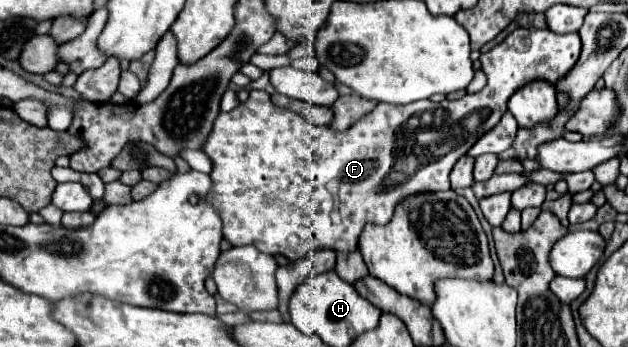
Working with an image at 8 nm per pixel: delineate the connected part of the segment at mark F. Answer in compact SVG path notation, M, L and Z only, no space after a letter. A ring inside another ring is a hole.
M515 29L499 45L481 55L487 85L479 93L465 95L457 101L445 99L437 107L431 101L417 101L409 105L379 103L345 133L335 133L329 127L313 127L293 111L275 107L265 91L251 91L245 103L229 113L219 113L203 147L203 151L213 161L213 189L209 191L209 201L217 215L221 215L223 237L233 247L255 245L267 255L285 255L289 261L303 259L307 253L319 247L333 251L355 251L363 225L369 221L379 225L387 223L395 205L405 195L449 191L449 173L453 165L473 147L481 135L499 123L501 115L507 111L507 101L517 91L517 87L533 79L547 79L555 83L575 65L579 53L581 39L577 33L557 35L551 29ZM435 111L443 111L439 121L435 121ZM399 153L413 153L417 157L419 165L411 177L391 177Z

